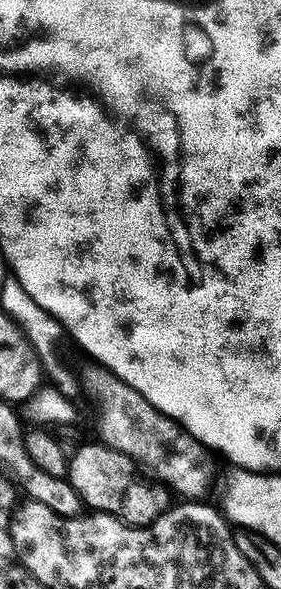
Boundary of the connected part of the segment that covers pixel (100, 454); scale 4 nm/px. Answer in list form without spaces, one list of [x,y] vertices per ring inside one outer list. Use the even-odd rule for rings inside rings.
[[[103,441],[85,443],[77,452],[69,455],[67,483],[86,503],[86,508],[102,515],[113,515],[131,527],[147,527],[155,522],[171,506],[171,491],[165,483],[153,481],[149,484],[141,474],[142,468],[130,455],[124,455]]]

